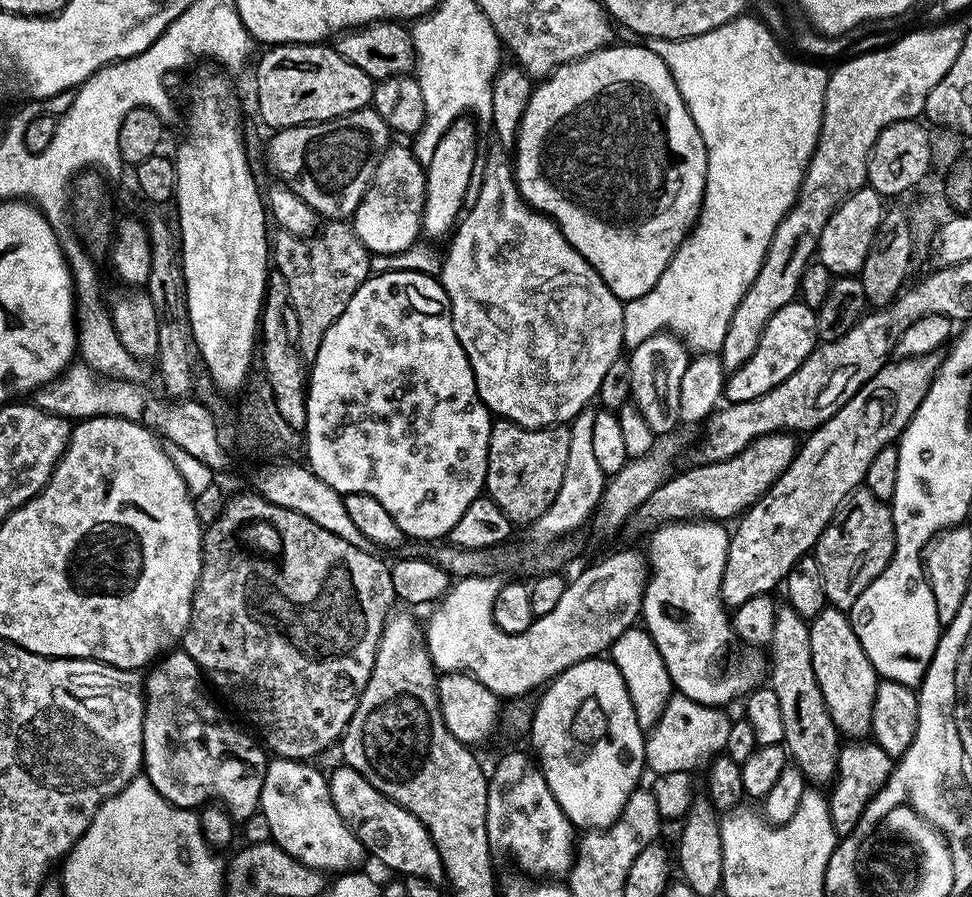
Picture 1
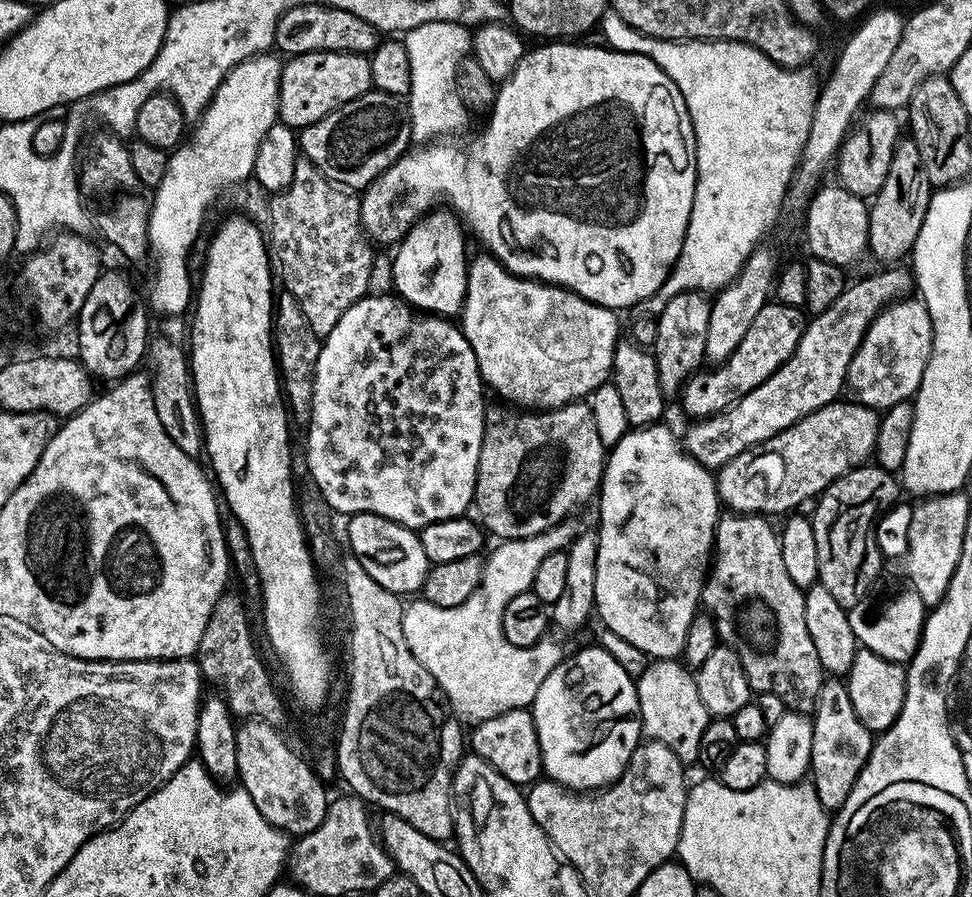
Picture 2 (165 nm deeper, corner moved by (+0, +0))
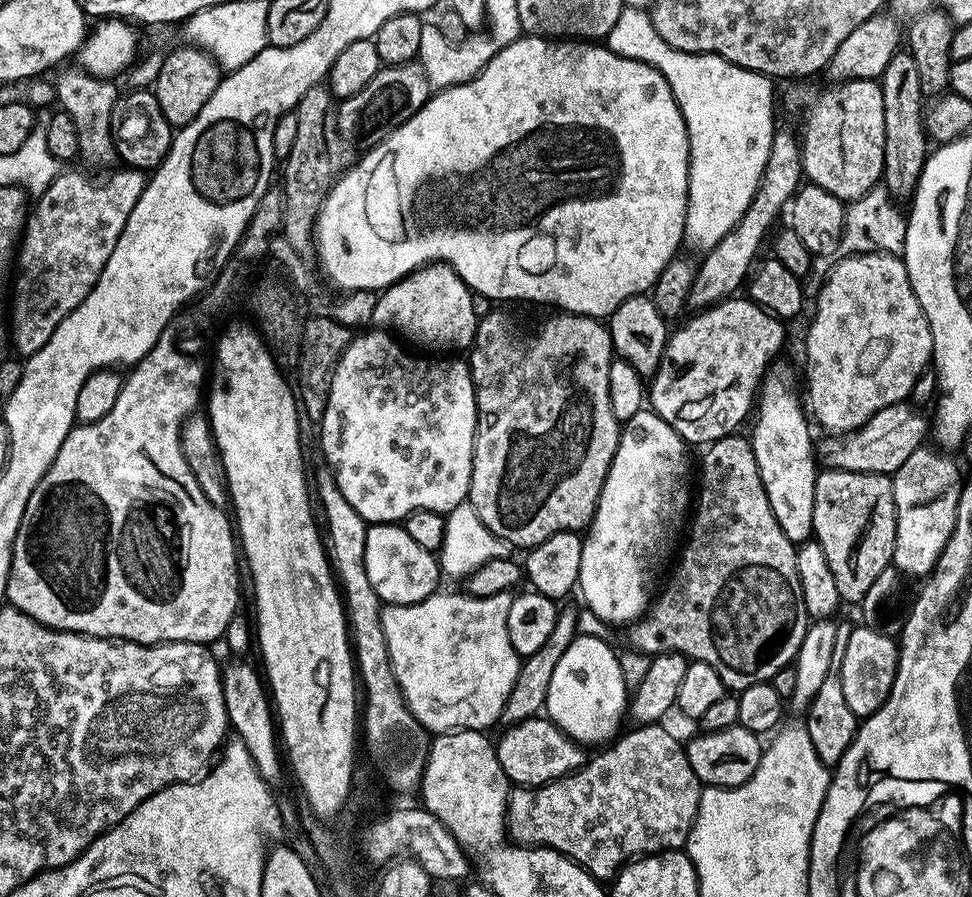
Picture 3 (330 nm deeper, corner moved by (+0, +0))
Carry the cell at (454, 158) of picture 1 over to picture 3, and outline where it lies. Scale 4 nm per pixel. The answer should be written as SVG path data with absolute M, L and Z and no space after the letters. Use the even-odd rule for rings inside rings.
M426 264L377 295L372 324L399 334L405 341L413 340L424 348L468 350L472 347L478 319L472 300L472 289L449 264Z

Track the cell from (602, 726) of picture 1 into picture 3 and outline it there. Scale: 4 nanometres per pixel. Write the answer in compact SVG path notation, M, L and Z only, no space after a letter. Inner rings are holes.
M577 635L576 639L570 642L570 646L566 646L566 654L562 654L558 666L554 666L554 675L550 678L550 690L546 694L543 707L547 719L557 724L571 740L576 740L585 746L591 744L604 746L621 731L620 723L623 722L624 716L626 720L626 709L629 704L630 689L624 684L617 649L612 649L606 641L599 640L596 636Z

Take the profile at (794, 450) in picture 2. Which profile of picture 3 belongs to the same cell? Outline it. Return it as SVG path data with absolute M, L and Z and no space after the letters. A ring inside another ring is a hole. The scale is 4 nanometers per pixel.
M908 402L899 404L891 404L882 410L874 413L870 419L854 432L843 433L842 438L828 438L824 445L819 445L818 452L822 457L823 463L828 468L841 468L842 470L850 470L851 472L882 472L891 474L898 470L898 466L902 466L902 462L906 462L906 458L910 458L910 454L914 454L914 450L918 450L925 443L924 435L929 435L930 420L923 416L919 407L913 406Z

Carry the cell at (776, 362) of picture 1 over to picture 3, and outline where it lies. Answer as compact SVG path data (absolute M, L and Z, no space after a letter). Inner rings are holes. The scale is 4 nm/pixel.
M733 298L730 300L723 300L720 304L714 304L711 308L705 308L692 314L692 317L681 326L680 329L673 331L668 337L668 345L662 354L662 362L655 376L650 380L650 408L651 411L659 414L661 418L668 423L671 428L680 435L689 445L701 444L707 446L720 440L723 436L733 435L737 431L736 428L744 419L749 419L750 413L754 408L754 401L758 396L758 389L763 381L764 373L768 371L770 365L777 359L776 356L784 348L784 328L786 328L785 321L779 320L778 317L772 316L764 308L759 308L755 302L747 298Z

